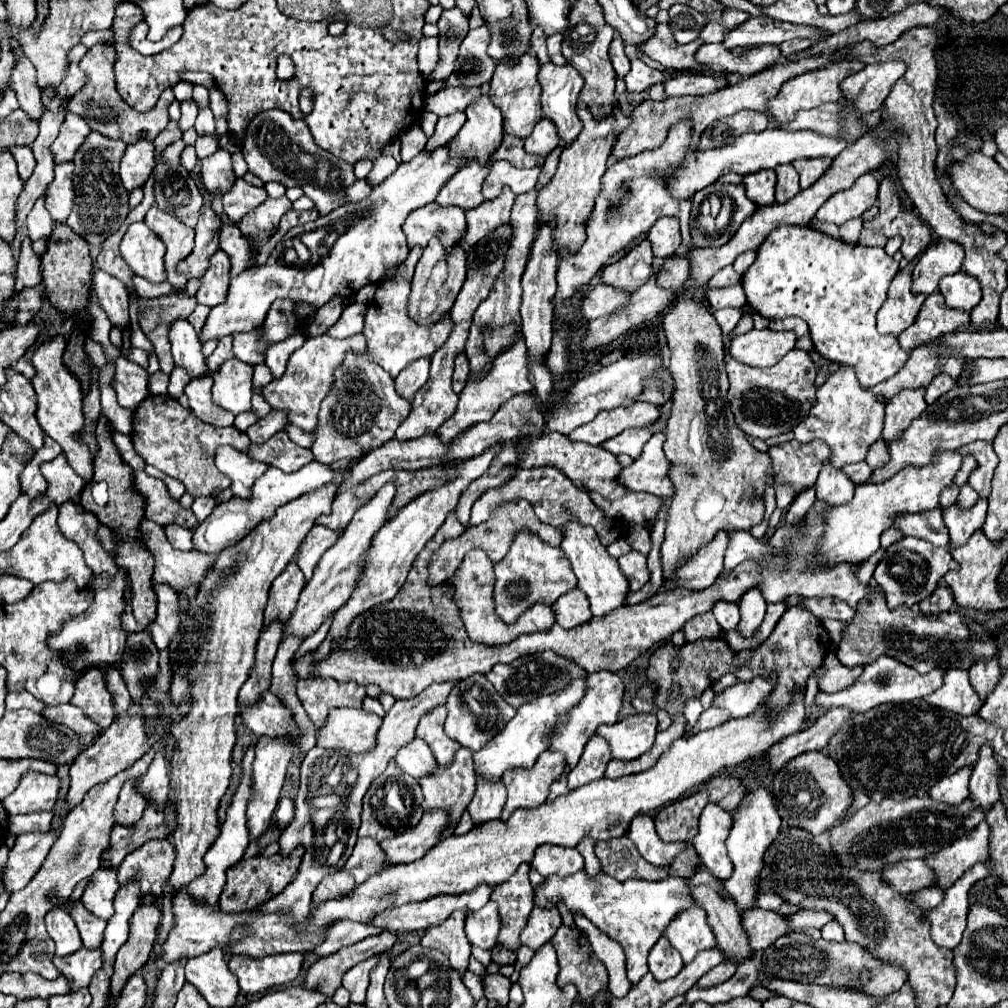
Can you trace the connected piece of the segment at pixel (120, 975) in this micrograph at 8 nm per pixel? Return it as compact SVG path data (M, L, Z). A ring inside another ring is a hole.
M138 906L134 916L130 918L130 938L126 940L126 946L122 946L122 950L118 950L116 954L110 1002L112 998L120 996L126 980L148 962L160 926L160 918L162 912L158 906Z

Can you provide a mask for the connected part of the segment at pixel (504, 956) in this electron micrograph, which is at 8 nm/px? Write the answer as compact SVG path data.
M494 946L492 948L492 962L496 962L498 966L504 966L504 964L514 964L516 962L516 954L502 948L502 946Z

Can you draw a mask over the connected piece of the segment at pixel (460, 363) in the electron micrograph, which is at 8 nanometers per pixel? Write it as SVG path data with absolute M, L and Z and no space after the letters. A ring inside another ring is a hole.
M458 354L456 356L456 370L454 370L454 392L460 394L462 388L466 386L466 378L470 374L470 368L468 368L468 358L464 354Z

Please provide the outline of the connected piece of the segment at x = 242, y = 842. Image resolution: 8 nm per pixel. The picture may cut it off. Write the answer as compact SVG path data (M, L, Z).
M248 748L244 760L242 760L242 782L240 782L240 788L236 790L234 794L234 800L228 808L228 816L226 816L226 822L222 824L220 828L220 836L216 838L216 842L212 844L212 848L206 852L204 856L204 862L206 862L206 872L196 878L194 882L190 882L188 886L188 894L200 902L206 902L208 906L216 906L218 898L220 898L220 892L222 892L222 886L226 882L226 870L232 868L234 864L238 864L242 860L242 854L248 846L248 828L246 828L246 804L248 804L248 798L252 794L252 762L254 762L254 748Z

